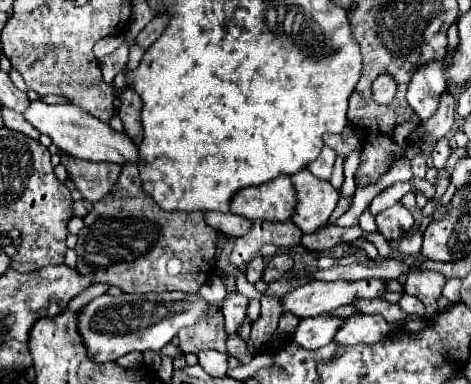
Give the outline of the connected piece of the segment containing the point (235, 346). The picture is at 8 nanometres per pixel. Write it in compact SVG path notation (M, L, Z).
M231 335L231 337L227 339L227 353L233 355L241 365L251 363L251 359L253 359L253 355L251 355L249 349L247 349L247 343L245 343L239 335Z

